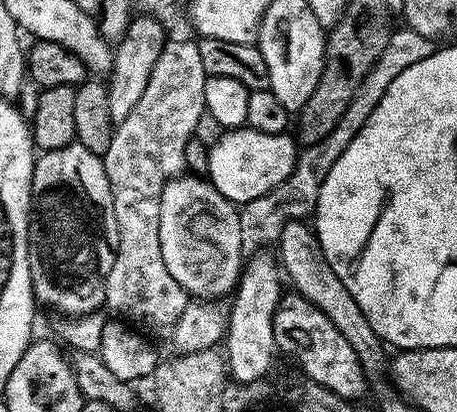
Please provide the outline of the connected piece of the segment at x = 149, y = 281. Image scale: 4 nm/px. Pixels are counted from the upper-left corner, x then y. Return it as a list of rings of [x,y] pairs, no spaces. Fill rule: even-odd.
[[[168,41],[161,56],[157,56],[157,64],[153,64],[153,72],[149,76],[149,84],[145,84],[141,100],[137,100],[133,112],[129,112],[129,116],[116,125],[109,152],[101,156],[113,192],[113,212],[117,216],[119,229],[119,247],[113,260],[113,272],[109,272],[105,284],[105,306],[107,310],[116,310],[120,319],[144,331],[156,330],[166,335],[175,327],[177,320],[181,320],[181,312],[185,312],[189,301],[181,284],[169,276],[169,268],[165,268],[165,260],[161,256],[161,192],[169,176],[184,173],[185,144],[196,137],[199,121],[205,112],[205,84],[208,77],[201,64],[201,52],[194,41]]]

